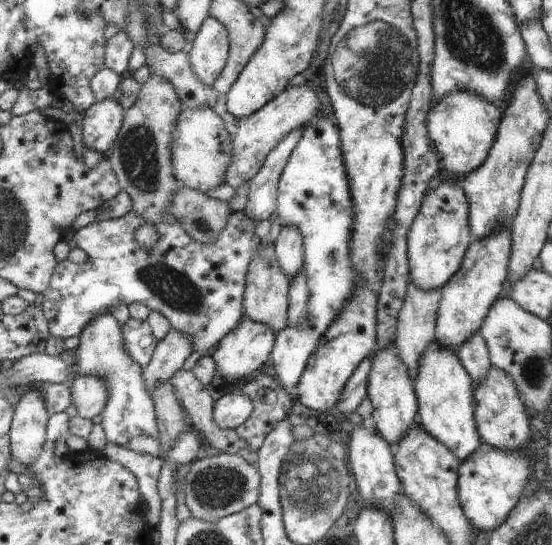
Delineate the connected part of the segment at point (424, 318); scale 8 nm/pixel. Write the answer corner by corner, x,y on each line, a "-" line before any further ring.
409,278
407,290
405,290
405,298
403,298
403,308
399,310
396,317
397,326
394,340
394,346
397,348
399,360
403,362
407,369
407,374
410,375
412,381
417,375
417,368
419,368
419,360
423,356
423,352
427,350
427,346
435,341
435,329
437,320
437,309
441,298
441,289
437,290
419,290
413,280

